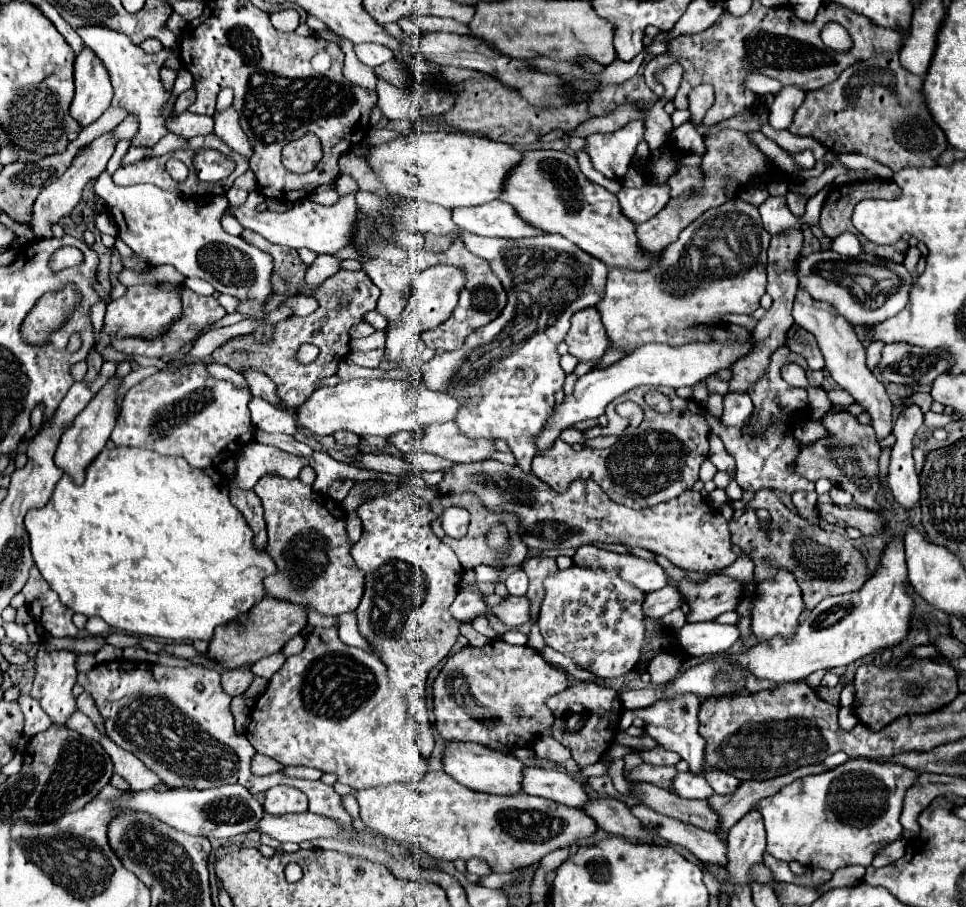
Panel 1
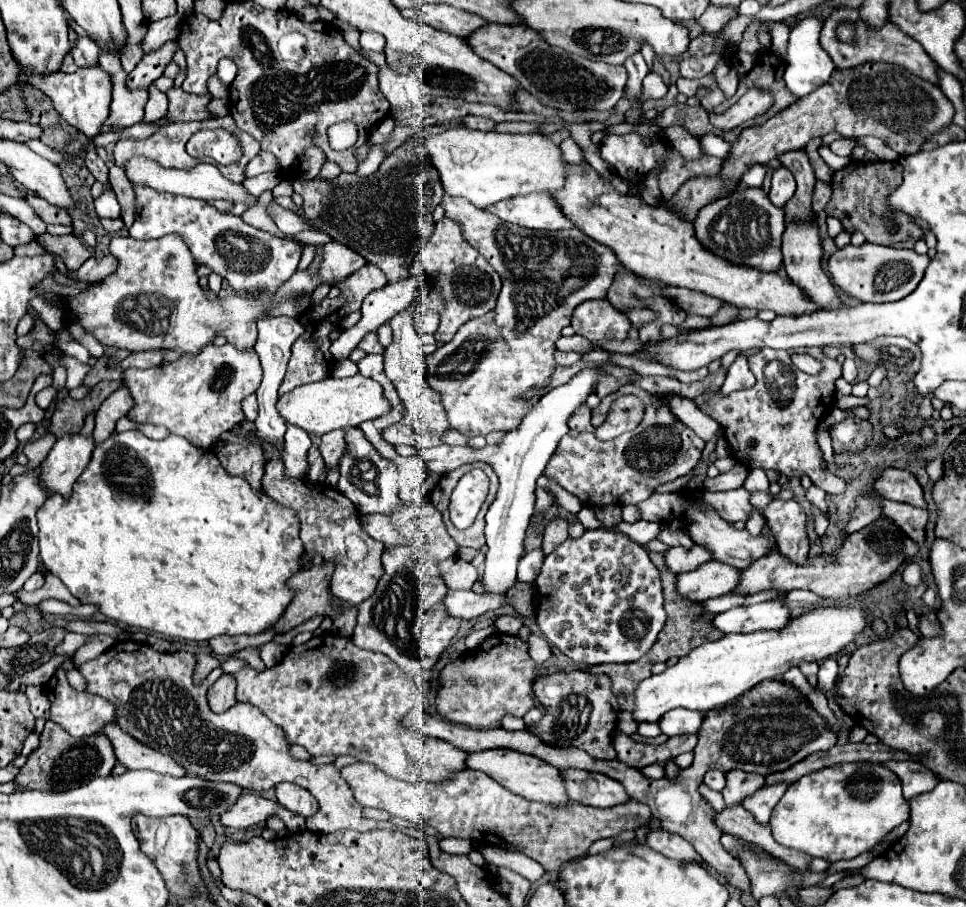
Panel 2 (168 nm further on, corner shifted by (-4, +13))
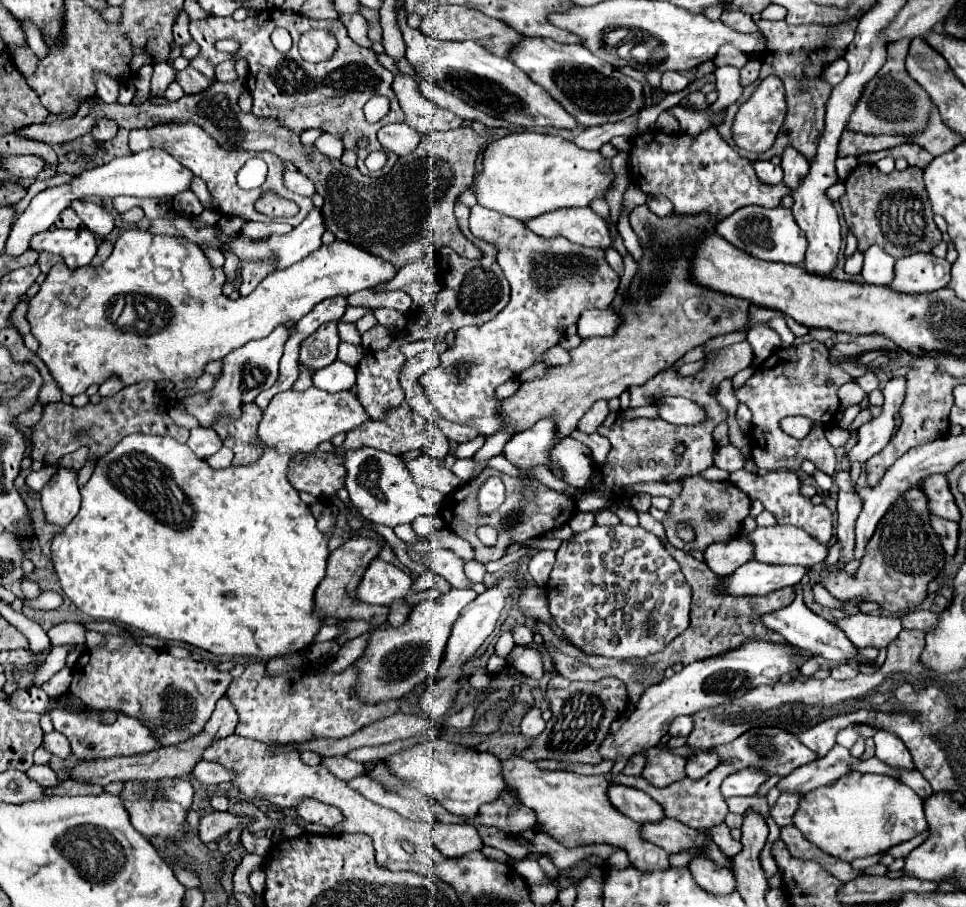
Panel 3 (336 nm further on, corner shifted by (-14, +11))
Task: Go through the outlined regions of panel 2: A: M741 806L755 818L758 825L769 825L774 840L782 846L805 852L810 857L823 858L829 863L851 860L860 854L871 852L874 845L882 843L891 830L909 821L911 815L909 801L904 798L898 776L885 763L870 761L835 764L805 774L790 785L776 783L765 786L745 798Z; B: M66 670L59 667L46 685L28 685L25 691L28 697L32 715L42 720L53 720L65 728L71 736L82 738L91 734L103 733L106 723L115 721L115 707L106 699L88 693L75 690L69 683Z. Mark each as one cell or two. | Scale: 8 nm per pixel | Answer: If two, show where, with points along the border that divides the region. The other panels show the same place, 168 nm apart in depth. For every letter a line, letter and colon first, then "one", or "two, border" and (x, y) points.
A: two, border (789, 785), (773, 807), (768, 820), (769, 824)
B: two, border (43, 687), (43, 692), (50, 704), (49, 719)

